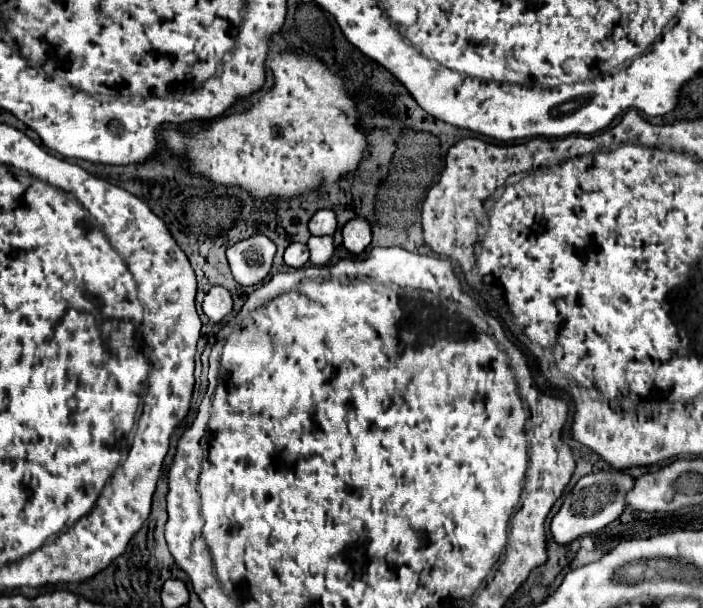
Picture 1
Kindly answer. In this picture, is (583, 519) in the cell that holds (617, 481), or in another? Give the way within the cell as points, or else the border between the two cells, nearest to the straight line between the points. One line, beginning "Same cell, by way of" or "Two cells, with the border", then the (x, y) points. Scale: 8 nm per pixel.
Same cell, by way of (616, 506), (592, 521)

